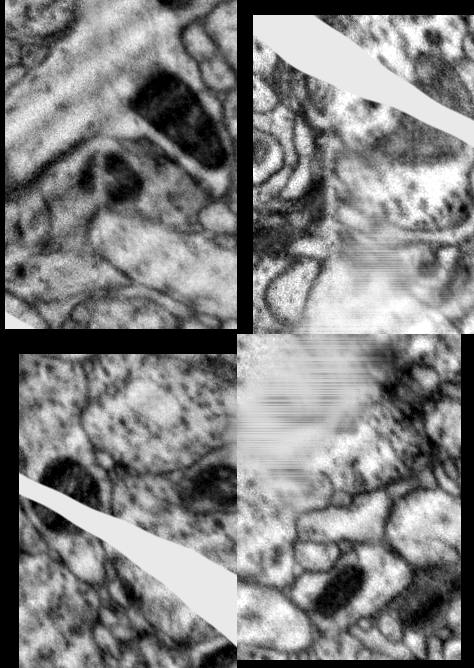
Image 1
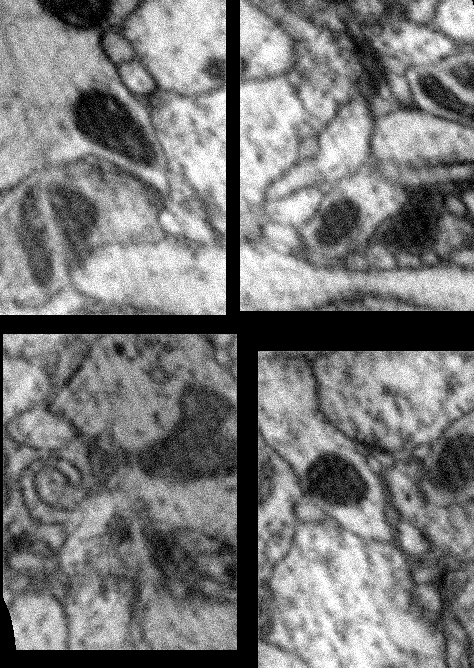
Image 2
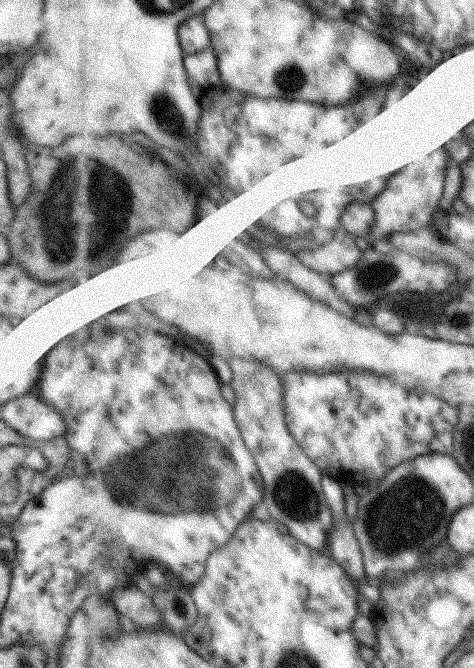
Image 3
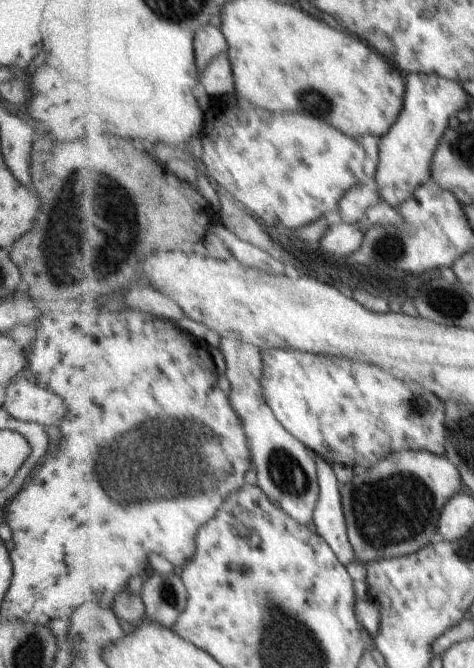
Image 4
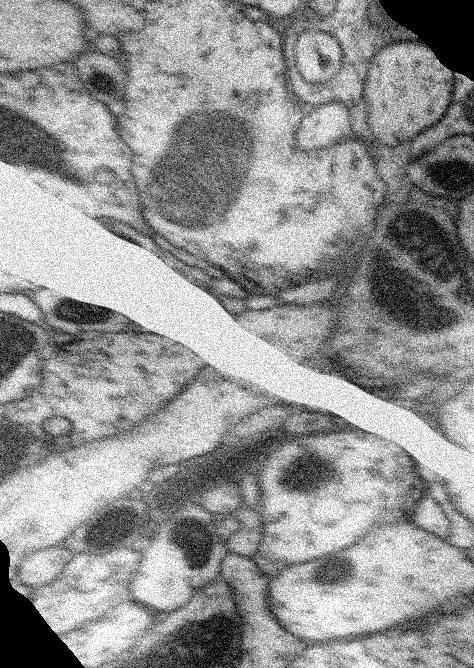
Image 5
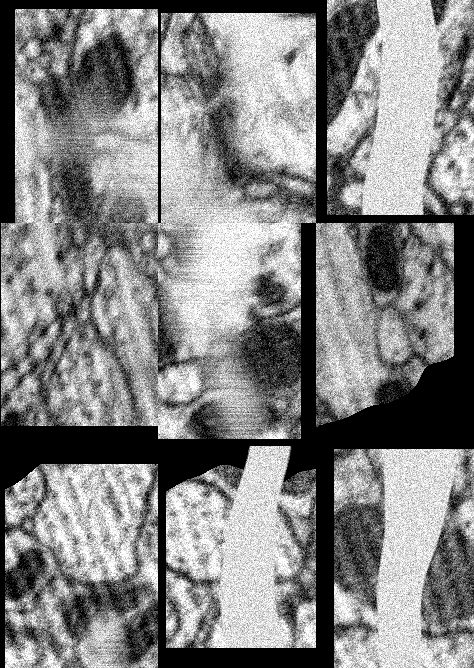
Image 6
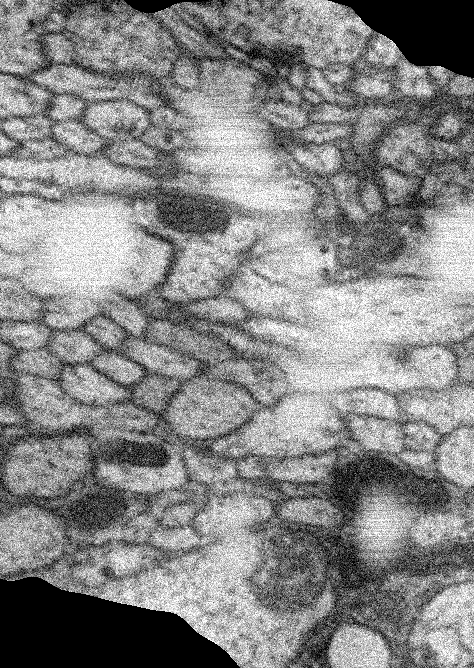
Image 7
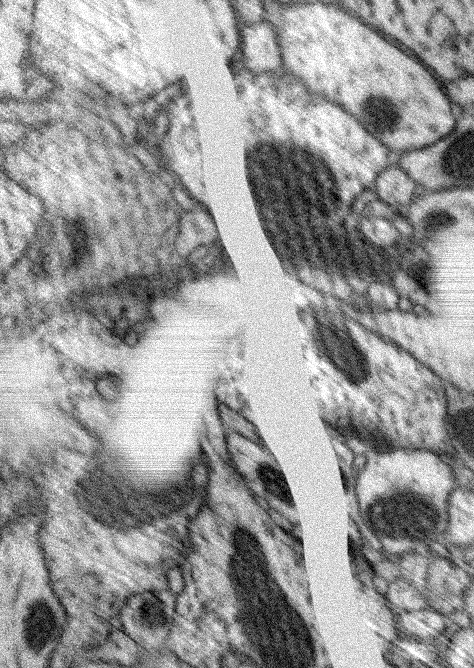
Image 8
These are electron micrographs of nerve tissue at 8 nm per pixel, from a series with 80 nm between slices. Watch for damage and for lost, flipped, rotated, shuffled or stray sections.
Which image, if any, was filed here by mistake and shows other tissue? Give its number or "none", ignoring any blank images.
7

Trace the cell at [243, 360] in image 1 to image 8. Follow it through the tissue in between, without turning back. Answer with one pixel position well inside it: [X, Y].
[336, 55]

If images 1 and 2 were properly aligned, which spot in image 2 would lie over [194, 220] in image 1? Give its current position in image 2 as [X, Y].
[151, 229]

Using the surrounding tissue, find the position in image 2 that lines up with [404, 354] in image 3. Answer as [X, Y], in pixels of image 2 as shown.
[397, 281]

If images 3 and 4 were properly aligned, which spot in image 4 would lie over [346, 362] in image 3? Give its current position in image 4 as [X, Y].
[338, 347]

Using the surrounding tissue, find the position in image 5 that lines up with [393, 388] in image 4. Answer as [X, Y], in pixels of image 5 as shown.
[84, 427]

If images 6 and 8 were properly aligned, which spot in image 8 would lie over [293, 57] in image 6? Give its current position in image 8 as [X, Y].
[74, 12]

